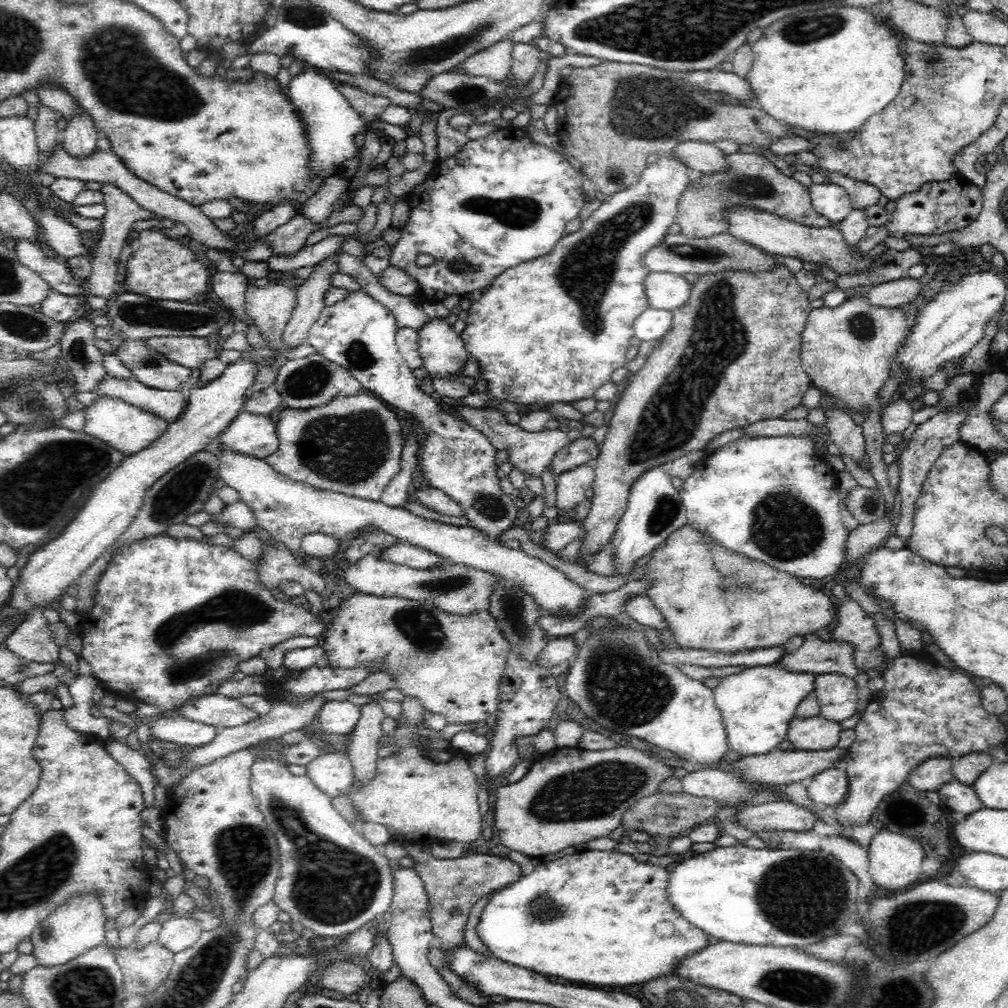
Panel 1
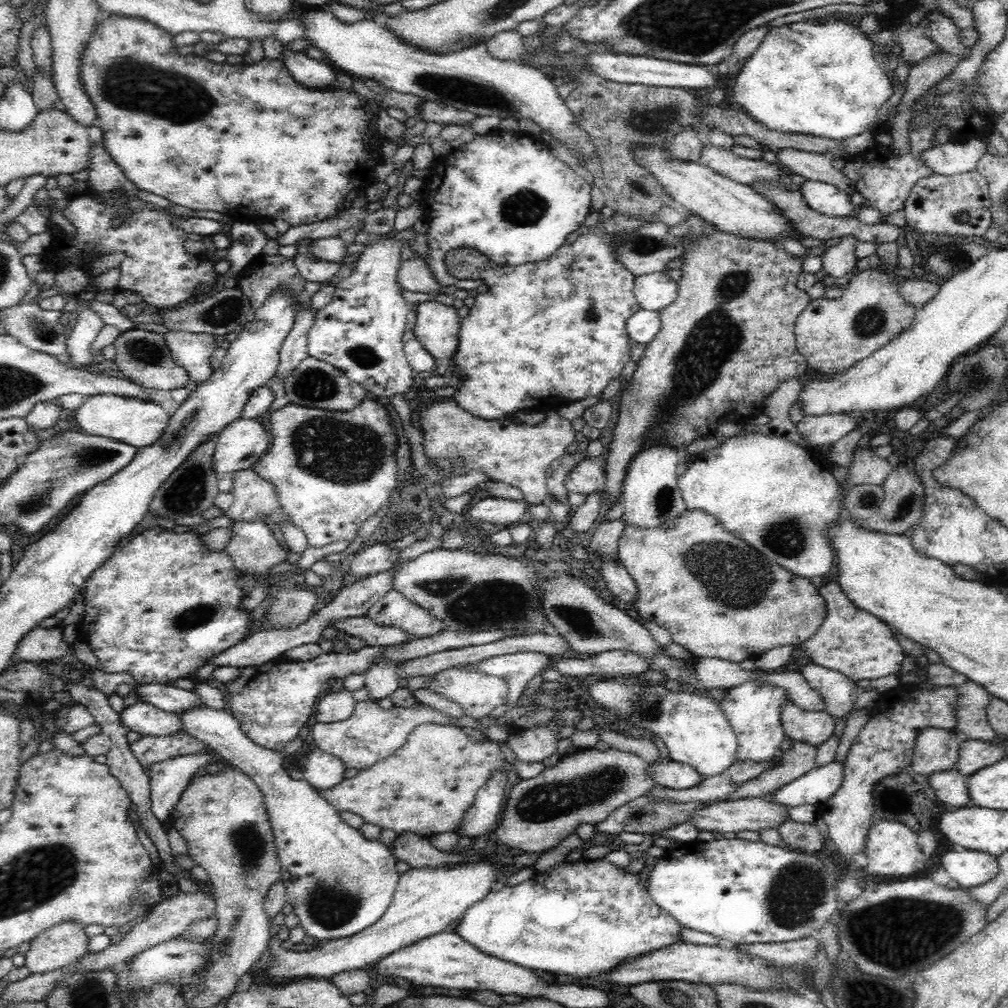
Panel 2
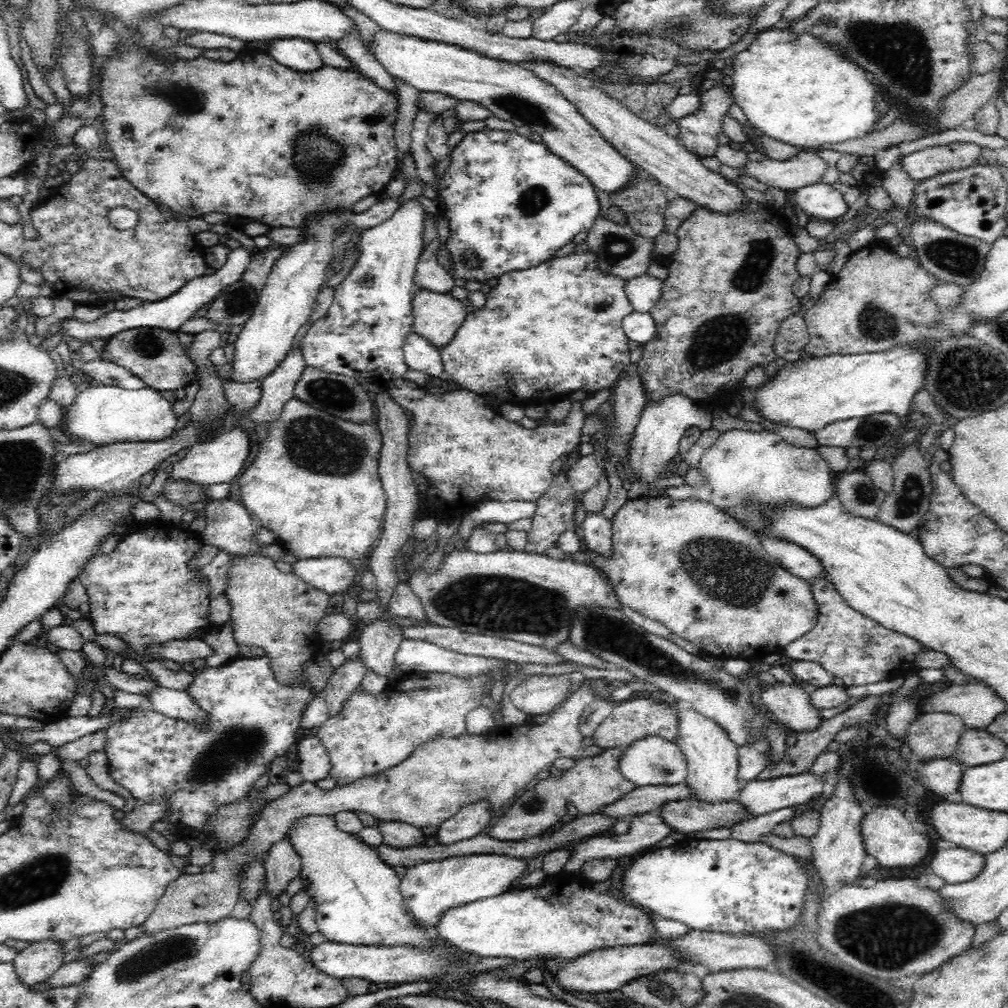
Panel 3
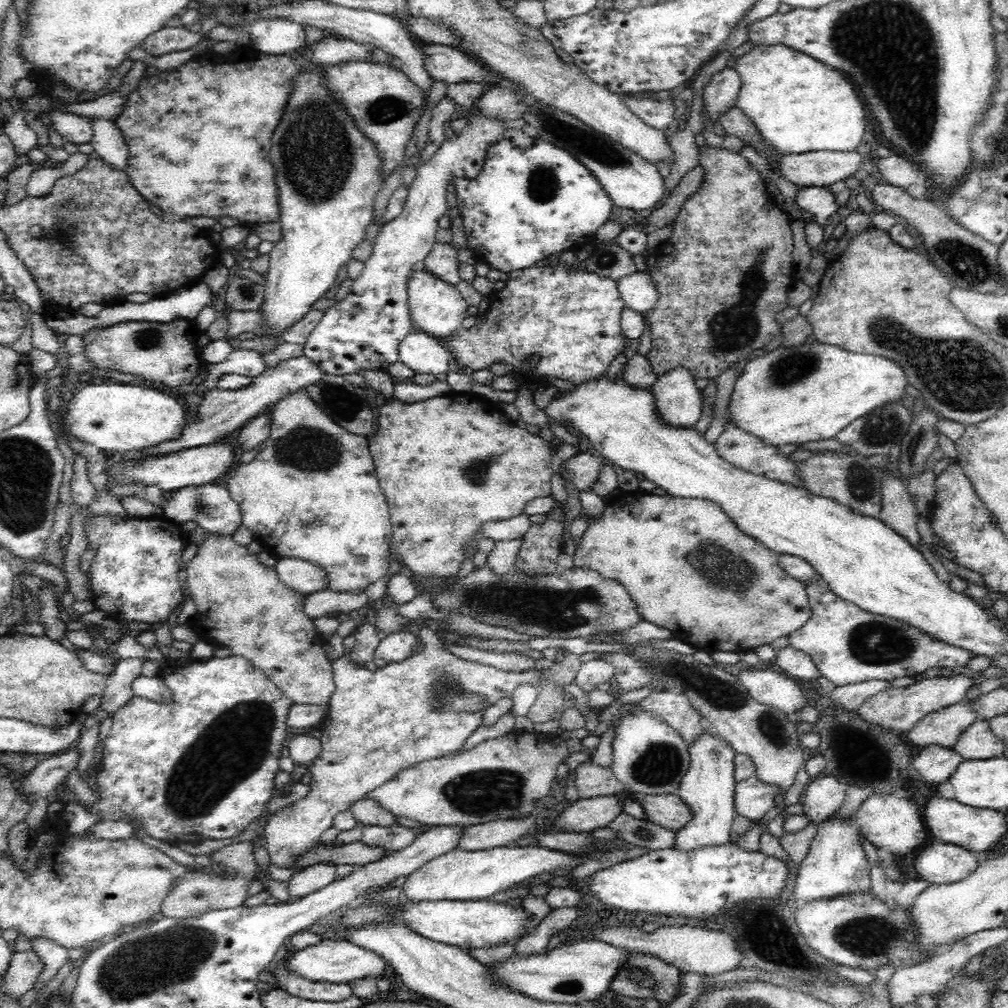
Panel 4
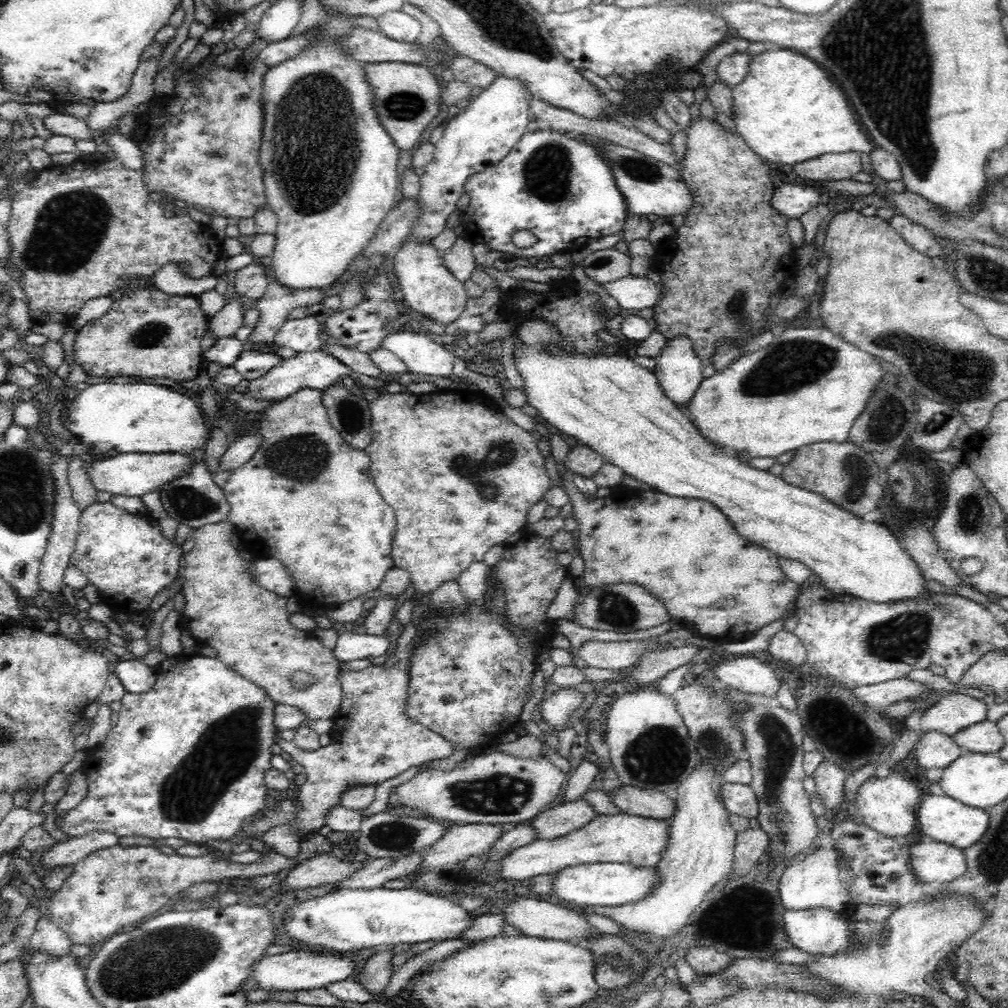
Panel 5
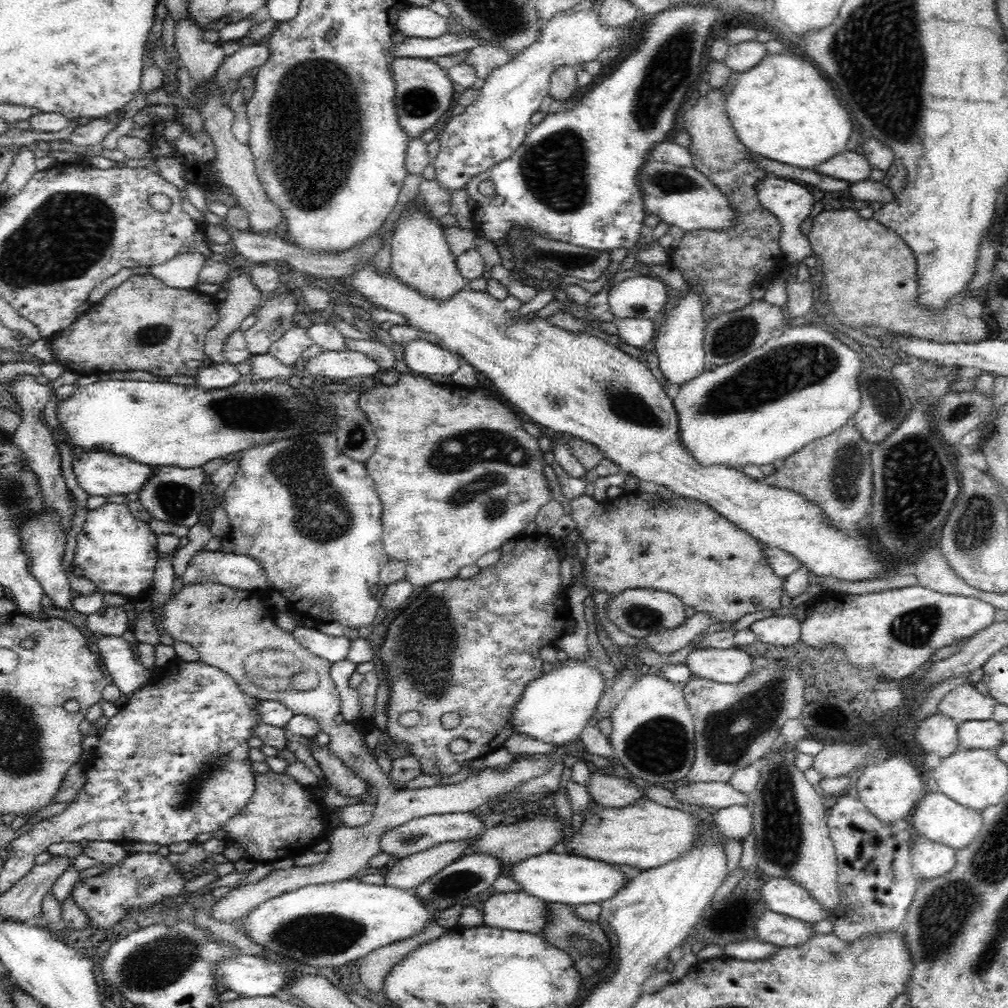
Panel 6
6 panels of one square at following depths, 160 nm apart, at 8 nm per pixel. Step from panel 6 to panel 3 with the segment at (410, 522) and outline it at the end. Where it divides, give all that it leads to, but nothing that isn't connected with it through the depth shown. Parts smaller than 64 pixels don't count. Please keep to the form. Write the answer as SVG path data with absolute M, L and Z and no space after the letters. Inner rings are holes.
M394 382L390 384L390 388L386 388L386 391L391 395L391 397L404 409L410 412L412 418L408 419L408 450L406 450L406 462L408 467L410 467L410 472L412 474L417 474L420 479L424 480L424 491L416 492L416 501L418 501L418 512L417 518L415 520L424 520L428 516L433 516L435 520L439 520L439 523L445 518L450 519L454 517L456 519L462 520L464 514L470 514L471 510L474 510L477 506L484 504L485 502L514 502L514 501L526 501L530 502L537 501L546 491L550 488L550 483L553 481L553 474L550 470L553 462L556 462L560 456L568 453L573 453L577 450L580 441L580 428L584 426L584 421L588 416L583 407L585 398L589 394L580 394L572 398L571 411L568 417L565 419L564 423L561 425L554 425L554 423L546 423L544 419L538 420L539 425L533 429L526 429L522 427L519 423L508 421L502 416L502 414L488 406L486 402L482 400L482 396L476 394L475 392L470 392L466 389L452 390L452 392L446 391L433 391L433 389L427 388L416 388L412 389L408 384L404 382Z

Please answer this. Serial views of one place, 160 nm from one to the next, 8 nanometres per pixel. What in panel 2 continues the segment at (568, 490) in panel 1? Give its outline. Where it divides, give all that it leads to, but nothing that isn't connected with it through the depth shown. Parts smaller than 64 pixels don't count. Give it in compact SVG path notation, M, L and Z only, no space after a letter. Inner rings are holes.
M584 458L568 473L565 487L570 492L592 494L603 492L605 486L605 469L594 463L592 458Z

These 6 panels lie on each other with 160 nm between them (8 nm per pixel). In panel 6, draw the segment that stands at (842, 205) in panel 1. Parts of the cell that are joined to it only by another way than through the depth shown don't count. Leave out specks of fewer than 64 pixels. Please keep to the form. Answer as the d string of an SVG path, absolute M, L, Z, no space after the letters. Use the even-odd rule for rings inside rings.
M766 176L760 182L756 182L756 196L761 206L774 214L781 223L779 246L785 262L793 265L797 260L803 262L806 257L815 257L816 252L812 250L809 240L800 231L802 222L808 217L815 203L809 187L788 179Z

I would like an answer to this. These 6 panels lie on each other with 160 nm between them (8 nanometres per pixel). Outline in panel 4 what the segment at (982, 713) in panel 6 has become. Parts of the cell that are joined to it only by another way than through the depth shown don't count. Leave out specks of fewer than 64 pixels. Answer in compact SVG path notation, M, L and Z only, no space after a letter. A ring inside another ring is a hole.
M965 699L922 718L908 732L908 740L916 745L916 750L931 745L953 748L963 732L976 720L978 713Z

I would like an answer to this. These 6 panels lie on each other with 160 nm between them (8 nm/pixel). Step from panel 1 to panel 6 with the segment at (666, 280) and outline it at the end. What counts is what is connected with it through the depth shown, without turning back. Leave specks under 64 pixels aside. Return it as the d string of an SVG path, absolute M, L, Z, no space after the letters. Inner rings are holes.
M651 274L628 278L607 292L610 313L617 320L640 318L653 322L668 303L666 282Z

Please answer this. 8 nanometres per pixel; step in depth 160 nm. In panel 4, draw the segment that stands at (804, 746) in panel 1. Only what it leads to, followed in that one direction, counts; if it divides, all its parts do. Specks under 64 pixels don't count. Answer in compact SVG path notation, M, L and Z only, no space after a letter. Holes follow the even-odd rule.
M754 666L738 671L734 677L738 683L744 685L753 699L762 704L776 706L792 717L806 705L806 698L798 688L800 684L796 684L786 674Z

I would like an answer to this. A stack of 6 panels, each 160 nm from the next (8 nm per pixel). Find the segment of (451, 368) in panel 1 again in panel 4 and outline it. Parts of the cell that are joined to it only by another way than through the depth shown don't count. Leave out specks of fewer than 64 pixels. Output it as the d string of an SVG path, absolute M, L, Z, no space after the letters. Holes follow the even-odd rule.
M418 265L408 280L408 305L412 323L415 329L432 334L435 338L451 336L467 318L469 305L464 301L462 293L456 285L446 283L444 280L430 274L424 266Z

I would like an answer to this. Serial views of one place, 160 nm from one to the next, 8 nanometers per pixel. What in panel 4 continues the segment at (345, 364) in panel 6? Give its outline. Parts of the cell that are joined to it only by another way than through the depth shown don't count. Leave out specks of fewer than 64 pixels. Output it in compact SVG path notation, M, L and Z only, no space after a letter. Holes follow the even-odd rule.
M306 355L292 357L276 363L275 366L266 369L263 374L251 379L249 386L239 390L212 389L203 394L203 401L199 406L198 418L188 422L184 426L181 437L178 440L166 441L158 446L153 446L132 453L135 456L150 456L153 454L170 454L184 448L196 448L221 441L228 432L236 430L251 418L258 416L262 411L275 405L285 396L298 391L306 391L312 384L318 384L326 373L320 369L319 364L312 362Z

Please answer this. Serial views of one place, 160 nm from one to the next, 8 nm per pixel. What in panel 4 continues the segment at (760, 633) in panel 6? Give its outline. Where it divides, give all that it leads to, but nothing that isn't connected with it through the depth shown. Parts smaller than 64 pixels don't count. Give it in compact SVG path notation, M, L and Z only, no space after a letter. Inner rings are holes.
M791 644L778 648L775 652L776 664L782 668L787 676L796 676L802 680L815 680L820 677L818 668L814 665L811 656L796 650Z

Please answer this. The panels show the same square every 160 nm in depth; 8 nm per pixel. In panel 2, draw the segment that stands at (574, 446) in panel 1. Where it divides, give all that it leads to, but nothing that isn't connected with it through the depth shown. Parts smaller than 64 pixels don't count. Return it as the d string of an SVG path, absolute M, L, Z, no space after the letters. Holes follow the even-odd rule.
M577 450L574 454L562 455L550 464L549 469L546 471L547 494L550 494L554 501L568 502L569 490L565 487L566 477L576 464L586 457L586 451Z

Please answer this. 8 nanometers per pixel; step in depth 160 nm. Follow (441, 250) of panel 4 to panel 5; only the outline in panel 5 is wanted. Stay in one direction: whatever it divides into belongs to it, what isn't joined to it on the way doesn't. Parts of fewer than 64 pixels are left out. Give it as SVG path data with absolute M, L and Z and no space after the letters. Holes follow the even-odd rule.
M464 236L458 238L451 250L443 253L444 265L458 278L459 282L466 282L472 278L472 274L477 270L477 260L473 254L473 246Z

